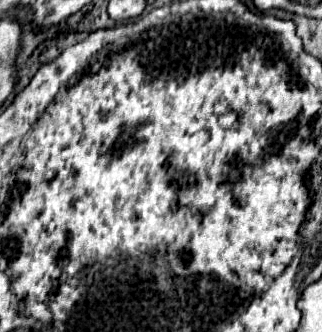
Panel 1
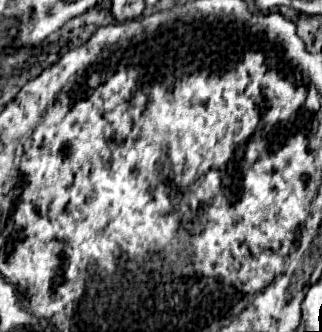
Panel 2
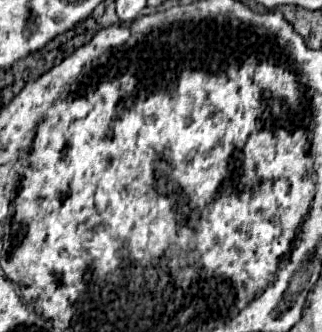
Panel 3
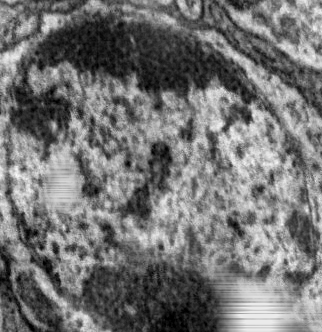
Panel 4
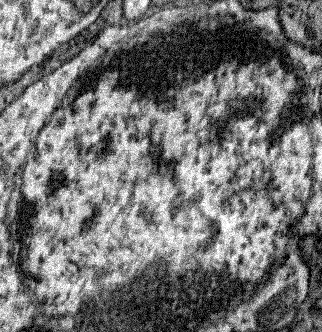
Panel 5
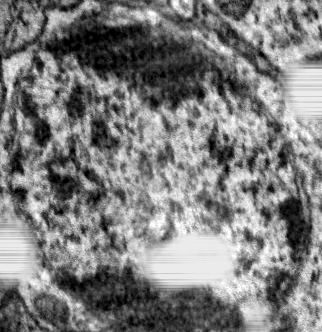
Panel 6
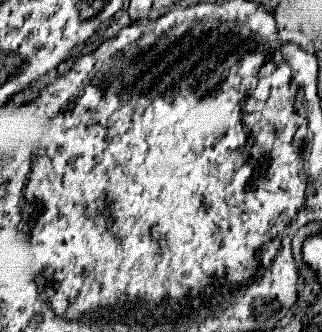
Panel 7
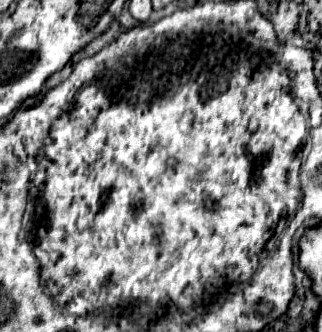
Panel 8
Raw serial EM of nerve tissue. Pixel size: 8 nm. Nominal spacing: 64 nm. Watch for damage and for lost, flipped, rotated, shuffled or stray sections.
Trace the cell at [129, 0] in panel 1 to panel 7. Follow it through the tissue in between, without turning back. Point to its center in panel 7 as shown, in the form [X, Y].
[142, 0]

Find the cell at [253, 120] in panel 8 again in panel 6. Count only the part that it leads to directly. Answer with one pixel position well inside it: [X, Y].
[147, 85]

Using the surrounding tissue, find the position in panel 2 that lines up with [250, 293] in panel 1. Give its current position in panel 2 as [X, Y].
[250, 293]

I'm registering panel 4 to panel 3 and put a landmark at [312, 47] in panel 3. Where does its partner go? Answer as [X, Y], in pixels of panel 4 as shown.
[9, 47]

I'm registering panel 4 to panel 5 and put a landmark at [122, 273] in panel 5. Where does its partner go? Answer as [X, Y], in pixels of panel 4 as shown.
[199, 273]

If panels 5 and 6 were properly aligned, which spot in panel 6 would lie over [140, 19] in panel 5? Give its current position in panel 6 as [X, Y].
[181, 19]

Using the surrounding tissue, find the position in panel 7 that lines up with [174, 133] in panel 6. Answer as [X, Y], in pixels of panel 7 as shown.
[147, 133]

